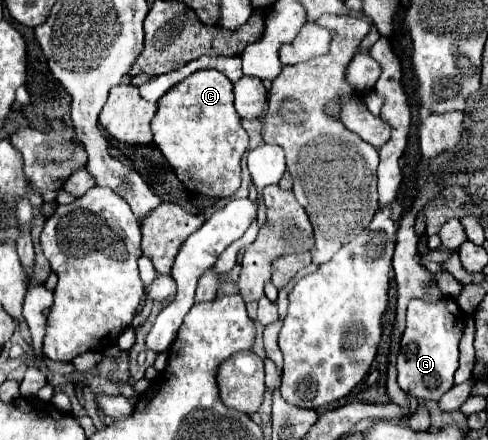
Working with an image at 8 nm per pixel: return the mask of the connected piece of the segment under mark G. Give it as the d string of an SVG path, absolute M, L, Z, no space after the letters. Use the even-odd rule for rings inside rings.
M447 300L409 302L407 328L401 336L401 350L397 354L397 382L403 392L419 400L437 400L453 386L453 374L459 366L457 346L463 334L463 324L465 322L449 310Z

